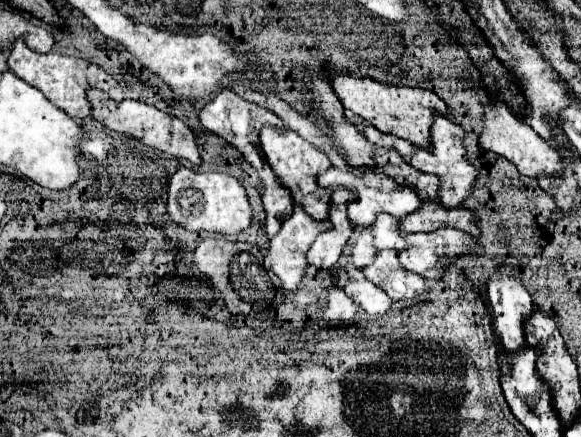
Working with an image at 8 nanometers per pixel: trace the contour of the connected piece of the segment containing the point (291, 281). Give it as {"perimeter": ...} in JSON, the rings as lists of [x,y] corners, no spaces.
{"perimeter":[[[295,206],[293,208],[293,214],[289,220],[283,222],[281,230],[277,236],[271,238],[271,246],[269,246],[269,254],[265,256],[265,268],[273,270],[279,278],[281,278],[281,286],[283,290],[289,290],[289,292],[295,292],[303,280],[303,274],[305,274],[305,268],[309,266],[307,264],[307,250],[311,248],[311,244],[315,242],[315,238],[323,232],[323,230],[329,230],[331,228],[331,222],[317,222],[313,218],[309,218],[309,214],[305,214],[305,210],[301,210],[301,206]]]}

